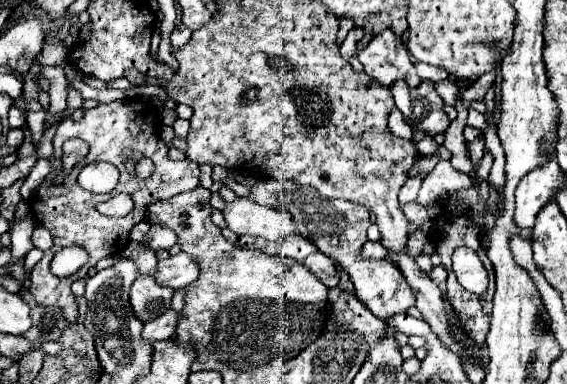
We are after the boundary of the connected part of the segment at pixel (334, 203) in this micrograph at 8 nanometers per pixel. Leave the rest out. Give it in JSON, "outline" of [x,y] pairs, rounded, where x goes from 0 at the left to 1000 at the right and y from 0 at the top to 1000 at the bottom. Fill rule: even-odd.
{"outline":[[[478,464],[453,469],[439,490],[436,516],[464,536],[506,547],[524,583],[524,604],[541,625],[549,625],[570,661],[594,677],[601,698],[619,719],[619,734],[626,740],[626,771],[633,771],[633,781],[661,823],[679,833],[697,818],[711,818],[725,797],[732,797],[732,760],[725,760],[725,745],[718,740],[718,729],[711,729],[711,708],[704,708],[697,688],[690,688],[686,677],[654,677],[637,667],[640,635],[647,630],[647,589],[654,583],[651,547],[644,536],[612,521],[577,521],[566,516],[549,484],[531,484],[513,469],[478,469]]]}

